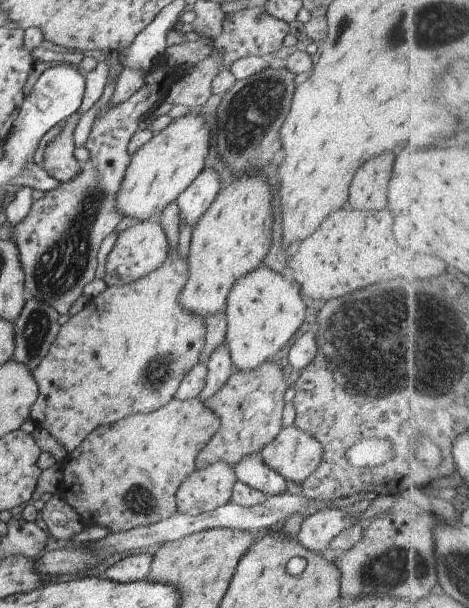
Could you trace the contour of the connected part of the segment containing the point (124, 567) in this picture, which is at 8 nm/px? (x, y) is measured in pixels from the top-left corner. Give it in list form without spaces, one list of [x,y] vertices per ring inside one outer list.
[[[130,553],[112,563],[103,574],[103,579],[111,582],[133,582],[144,579],[149,572],[153,556],[150,553]]]

